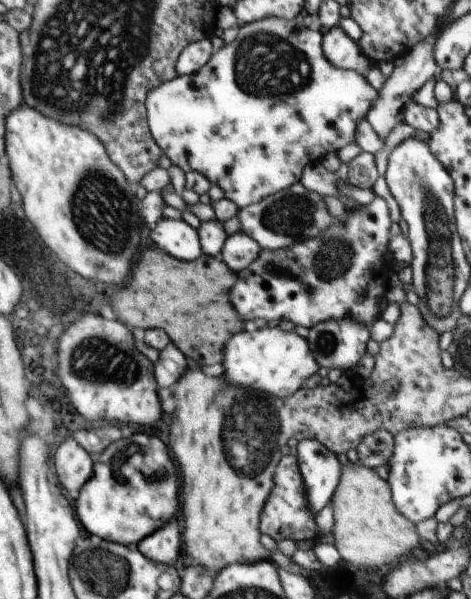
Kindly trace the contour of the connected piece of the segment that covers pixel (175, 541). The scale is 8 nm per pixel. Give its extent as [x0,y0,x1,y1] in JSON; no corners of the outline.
[135,520,180,566]

